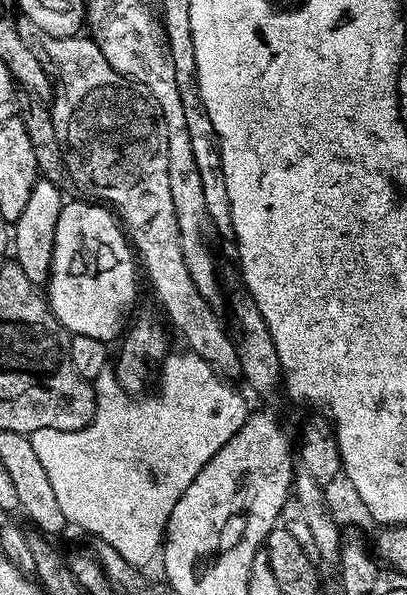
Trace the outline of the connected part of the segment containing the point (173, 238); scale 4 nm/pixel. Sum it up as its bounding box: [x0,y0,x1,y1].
[17,17,241,381]

